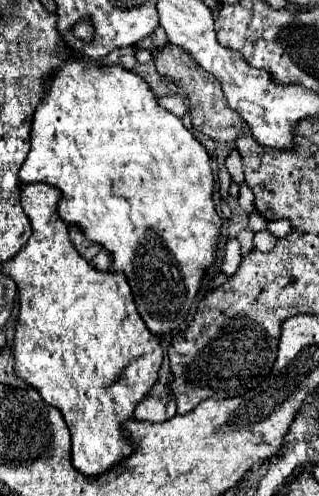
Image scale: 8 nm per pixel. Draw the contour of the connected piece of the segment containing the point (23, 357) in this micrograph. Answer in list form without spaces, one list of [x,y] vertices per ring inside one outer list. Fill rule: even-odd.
[[[41,183],[33,187],[21,185],[21,203],[31,219],[33,233],[27,245],[3,265],[5,275],[19,287],[19,321],[13,343],[15,371],[23,381],[33,385],[49,405],[61,411],[71,433],[73,467],[83,475],[97,477],[133,455],[135,447],[129,435],[125,435],[125,423],[133,419],[135,407],[157,383],[163,351],[159,339],[151,335],[139,317],[125,275],[93,269],[69,243],[67,223],[61,223],[57,211],[53,211],[53,207],[57,207],[57,191]]]

